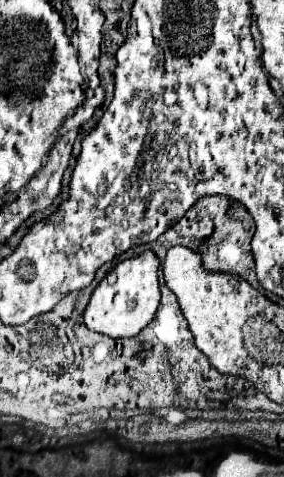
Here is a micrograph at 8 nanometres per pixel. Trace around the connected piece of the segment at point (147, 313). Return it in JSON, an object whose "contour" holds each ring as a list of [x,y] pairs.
{"contour":[[[147,250],[135,258],[123,260],[113,268],[113,278],[103,278],[93,290],[85,308],[85,326],[111,338],[131,338],[139,334],[155,316],[159,306],[159,258]]]}

